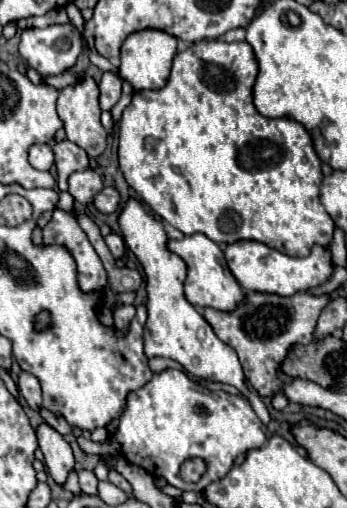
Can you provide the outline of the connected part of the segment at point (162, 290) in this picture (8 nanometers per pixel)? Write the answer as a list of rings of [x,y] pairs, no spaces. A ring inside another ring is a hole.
[[[130,197],[124,203],[118,223],[120,223],[120,231],[126,239],[128,249],[136,255],[146,275],[146,293],[148,293],[148,301],[146,301],[148,319],[144,325],[146,357],[168,357],[168,359],[178,361],[190,375],[234,385],[249,399],[258,418],[267,426],[271,420],[269,410],[262,398],[258,397],[258,394],[253,395],[253,392],[249,390],[236,351],[224,341],[220,341],[216,333],[212,331],[212,327],[208,325],[208,321],[196,311],[194,305],[188,303],[184,295],[184,279],[186,279],[188,267],[184,259],[168,251],[168,235],[164,231],[162,221],[156,219],[142,201],[138,201],[136,197]]]

